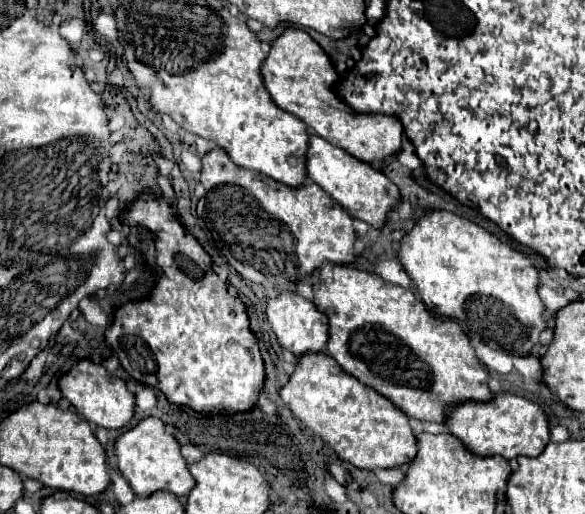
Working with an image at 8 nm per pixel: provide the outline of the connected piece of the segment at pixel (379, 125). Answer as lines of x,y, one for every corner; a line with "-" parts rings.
287,27
273,43
267,59
261,65
261,77
273,101
291,115
299,117
319,137
351,153
361,161
383,161
401,149
403,125
389,115
361,115
345,105
335,93
333,85
339,75
327,53
301,29

